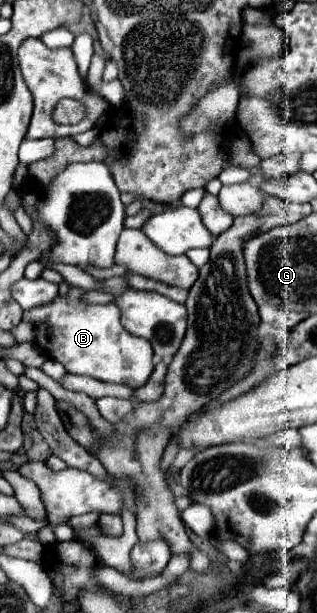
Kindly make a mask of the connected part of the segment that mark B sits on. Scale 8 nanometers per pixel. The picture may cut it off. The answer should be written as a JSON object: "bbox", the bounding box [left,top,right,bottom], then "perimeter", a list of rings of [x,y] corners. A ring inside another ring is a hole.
{"bbox":[22,287,152,389],"perimeter":[[[70,287],[66,295],[58,295],[48,305],[24,311],[22,321],[34,327],[34,343],[54,361],[62,363],[68,373],[90,375],[108,383],[122,383],[132,389],[142,387],[152,369],[150,341],[128,333],[120,323],[120,309],[110,305],[92,305],[82,299],[84,289]]]}

